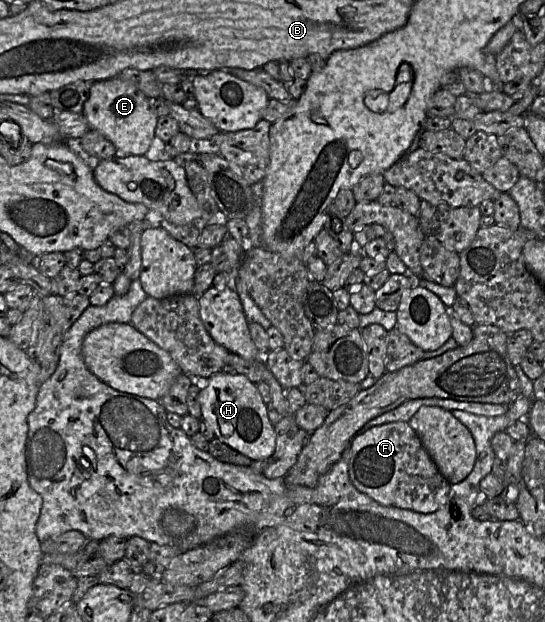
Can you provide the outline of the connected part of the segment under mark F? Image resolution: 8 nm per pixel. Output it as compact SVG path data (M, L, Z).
M391 422L358 433L349 446L348 473L354 487L381 505L433 513L447 504L451 484L439 472L408 422Z

